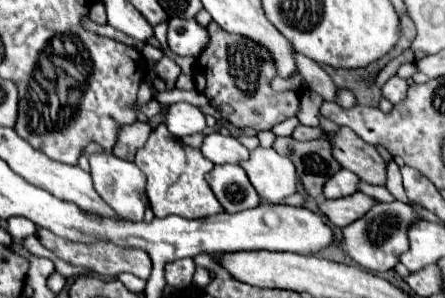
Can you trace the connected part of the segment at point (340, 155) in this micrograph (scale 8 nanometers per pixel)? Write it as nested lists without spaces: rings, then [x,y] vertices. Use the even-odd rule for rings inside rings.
[[[340,127],[334,133],[326,135],[334,159],[344,167],[356,173],[362,181],[372,185],[384,185],[386,183],[386,167],[382,157],[372,145],[366,145],[352,129]]]

